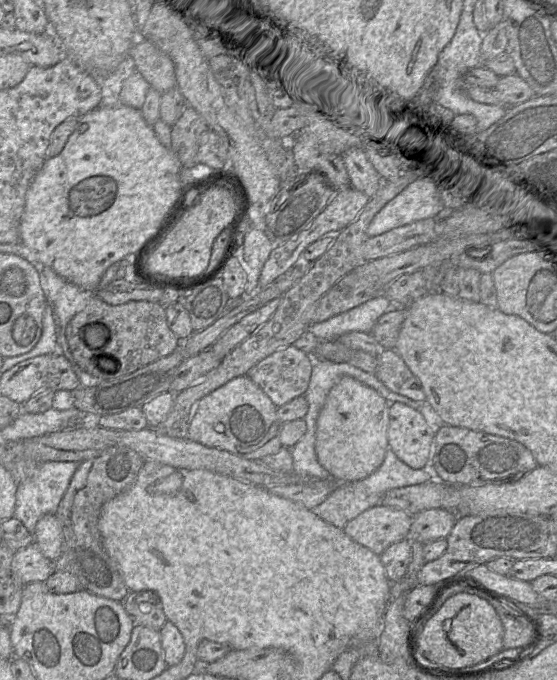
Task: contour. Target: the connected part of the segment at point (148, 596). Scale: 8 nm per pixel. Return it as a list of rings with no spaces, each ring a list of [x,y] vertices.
[[[131,591],[124,599],[123,605],[135,624],[159,631],[167,621],[160,599],[152,591]]]

